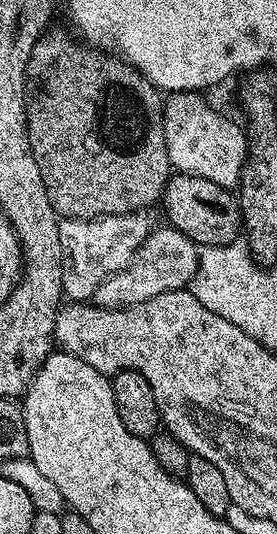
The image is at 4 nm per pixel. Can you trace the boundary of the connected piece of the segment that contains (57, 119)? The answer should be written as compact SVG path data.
M48 30L41 35L36 41L34 50L28 59L28 73L26 74L26 82L24 83L24 101L26 102L26 122L28 123L28 137L30 138L30 150L34 154L34 162L38 162L38 174L42 174L42 182L46 186L46 194L50 198L50 202L54 206L57 217L67 218L70 220L93 220L99 216L121 216L127 212L138 212L141 210L151 209L151 204L161 199L165 185L170 179L170 165L168 155L166 154L166 134L164 133L164 100L159 88L154 87L145 76L140 75L131 64L124 63L123 60L112 54L101 54L99 51L93 50L91 47L85 46L83 43L71 40L64 32L52 32Z

